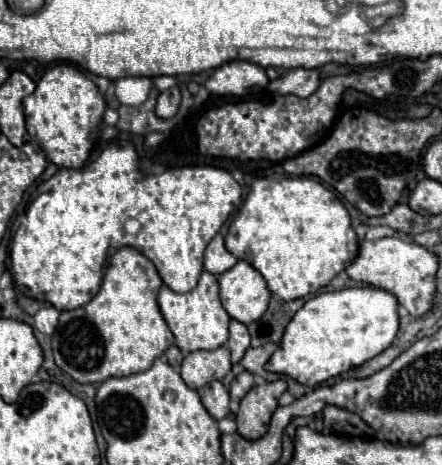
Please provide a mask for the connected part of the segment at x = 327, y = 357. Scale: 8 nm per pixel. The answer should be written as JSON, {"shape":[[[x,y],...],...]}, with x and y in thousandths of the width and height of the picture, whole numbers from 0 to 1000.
{"shape":[[[851,617],[774,622],[697,643],[652,695],[633,746],[620,755],[602,794],[643,802],[683,828],[715,832],[729,819],[824,785],[869,759],[905,703],[900,643],[882,626]]]}

